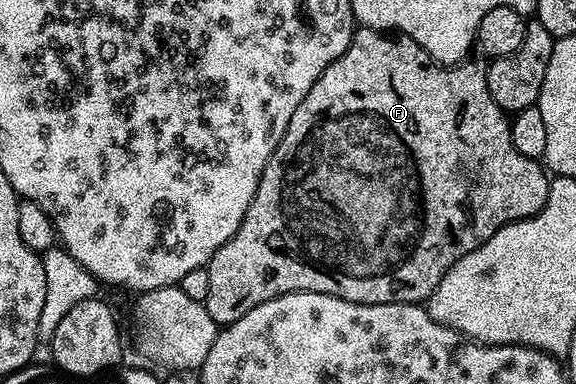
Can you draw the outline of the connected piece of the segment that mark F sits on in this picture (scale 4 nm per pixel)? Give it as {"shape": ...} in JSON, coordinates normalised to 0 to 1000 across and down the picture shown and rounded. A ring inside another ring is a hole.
{"shape":[[[632,68],[615,81],[599,138],[561,182],[547,224],[533,234],[533,255],[512,276],[512,297],[505,297],[505,318],[450,464],[443,516],[436,516],[436,536],[429,536],[429,557],[422,557],[415,599],[408,599],[405,617],[387,630],[363,677],[359,695],[366,724],[354,794],[377,846],[408,839],[422,828],[429,807],[443,807],[443,797],[457,797],[457,786],[470,786],[470,776],[507,760],[575,766],[618,792],[731,792],[743,784],[755,745],[769,734],[769,714],[776,714],[781,693],[804,672],[804,661],[818,661],[818,651],[839,641],[859,599],[889,573],[922,568],[943,547],[953,503],[955,451],[934,419],[894,391],[884,336],[885,305],[863,273],[859,255],[852,255],[842,177],[814,164],[802,161],[792,172],[762,167],[710,94],[670,89]]]}

